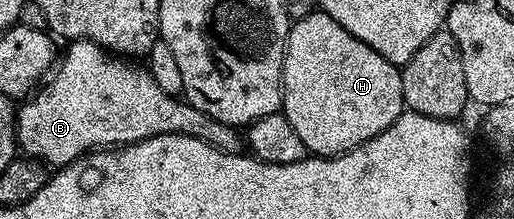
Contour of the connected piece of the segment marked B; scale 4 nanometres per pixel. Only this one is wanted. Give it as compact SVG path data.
M74 39L67 45L70 46L66 49L66 58L63 61L61 58L57 62L49 80L33 96L17 106L16 145L21 152L22 149L26 152L23 154L27 158L45 163L47 166L65 167L75 164L79 160L78 156L81 158L91 151L102 151L107 147L125 147L139 141L147 141L148 138L156 135L169 133L183 133L195 137L212 147L223 149L226 153L239 152L240 133L235 126L220 123L204 111L192 107L189 101L160 91L156 79L152 79L149 68L142 66L141 69L138 63L131 63L103 49L95 41Z

